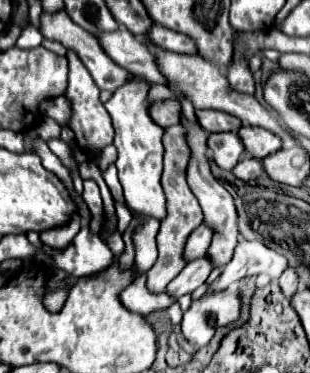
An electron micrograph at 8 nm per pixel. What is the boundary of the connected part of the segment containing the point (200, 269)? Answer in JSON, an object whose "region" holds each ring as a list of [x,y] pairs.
{"region":[[[201,258],[201,260],[189,262],[189,264],[175,276],[175,280],[169,282],[167,294],[173,296],[175,300],[179,300],[179,298],[185,296],[185,294],[191,294],[191,292],[197,290],[201,284],[205,284],[209,272],[211,272],[209,260]]]}

